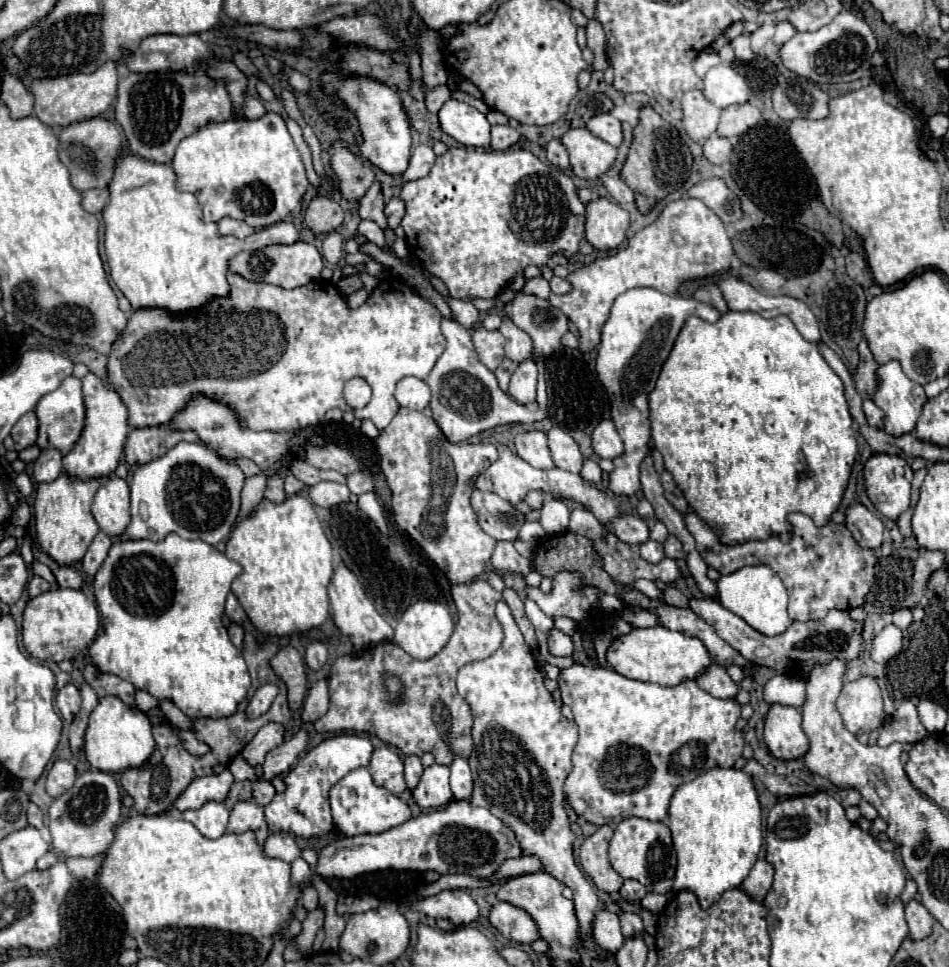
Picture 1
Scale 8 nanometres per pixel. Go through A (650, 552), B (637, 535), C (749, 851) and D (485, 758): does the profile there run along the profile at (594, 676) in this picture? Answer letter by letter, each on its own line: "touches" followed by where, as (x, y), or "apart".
A: apart
B: apart
C: touches (690, 781)
D: touches (571, 760)

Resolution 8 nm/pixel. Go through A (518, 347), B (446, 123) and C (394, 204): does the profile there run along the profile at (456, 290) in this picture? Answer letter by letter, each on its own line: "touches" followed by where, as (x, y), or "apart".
A: apart
B: touches (475, 147)
C: touches (404, 207)

